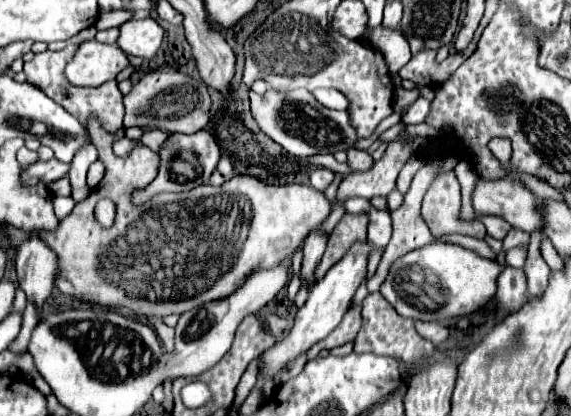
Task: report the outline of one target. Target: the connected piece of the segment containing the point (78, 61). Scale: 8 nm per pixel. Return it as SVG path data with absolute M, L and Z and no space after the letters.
M87 41L79 45L75 57L65 67L65 77L77 87L99 87L129 65L125 53L117 45Z

